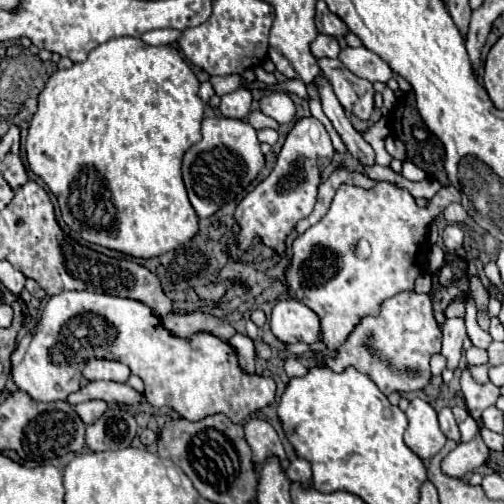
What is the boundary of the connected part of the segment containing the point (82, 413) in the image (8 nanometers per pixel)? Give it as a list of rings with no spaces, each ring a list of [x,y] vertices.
[[[85,401],[85,403],[75,405],[75,411],[83,419],[85,425],[91,425],[107,411],[107,403],[105,401]]]

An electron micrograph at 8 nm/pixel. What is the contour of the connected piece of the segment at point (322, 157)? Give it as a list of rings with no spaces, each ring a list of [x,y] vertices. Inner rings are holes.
[[[311,117],[303,118],[295,123],[289,131],[281,153],[277,155],[277,163],[267,179],[263,179],[245,199],[237,205],[233,217],[239,225],[235,235],[235,245],[245,251],[253,237],[261,237],[261,241],[277,251],[281,257],[285,255],[287,235],[295,229],[297,221],[307,217],[317,203],[317,189],[321,183],[323,169],[331,163],[335,149],[329,133],[323,124]]]

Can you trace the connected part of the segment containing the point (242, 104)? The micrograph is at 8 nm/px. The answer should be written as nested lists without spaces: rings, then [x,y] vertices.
[[[237,89],[221,97],[219,111],[231,119],[243,119],[251,107],[251,93],[247,89]]]

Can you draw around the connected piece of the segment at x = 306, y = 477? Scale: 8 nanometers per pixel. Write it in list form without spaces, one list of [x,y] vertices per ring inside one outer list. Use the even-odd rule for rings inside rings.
[[[295,455],[295,459],[291,459],[291,463],[287,467],[287,477],[289,477],[289,481],[301,481],[303,485],[309,485],[311,483],[311,465],[309,465],[309,461]]]

